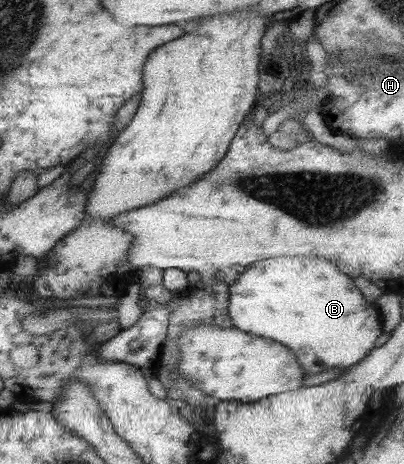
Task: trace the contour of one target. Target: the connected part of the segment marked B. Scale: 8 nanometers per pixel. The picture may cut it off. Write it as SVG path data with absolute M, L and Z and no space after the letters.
M274 257L274 259L258 261L254 265L250 265L238 279L234 280L234 284L228 287L228 294L229 304L227 311L233 327L250 335L276 341L284 345L284 347L287 347L296 356L297 362L301 367L302 375L306 376L332 368L340 368L346 371L351 365L358 363L363 357L368 355L368 352L374 348L376 337L382 332L379 311L374 304L362 299L360 291L353 285L350 277L342 274L342 272L338 273L338 270L336 270L336 267L332 263L328 263L326 259L318 259L318 257Z

